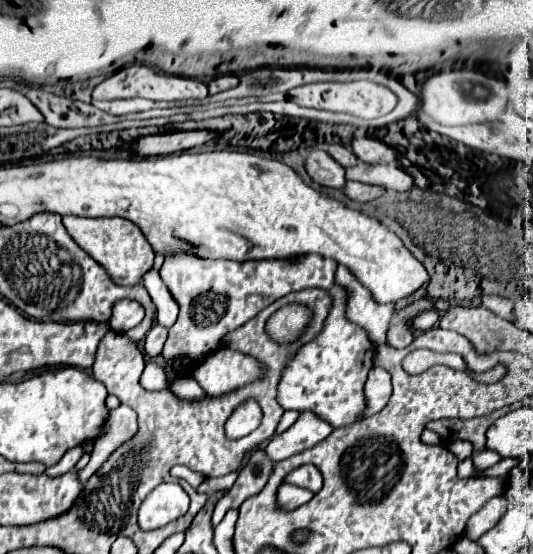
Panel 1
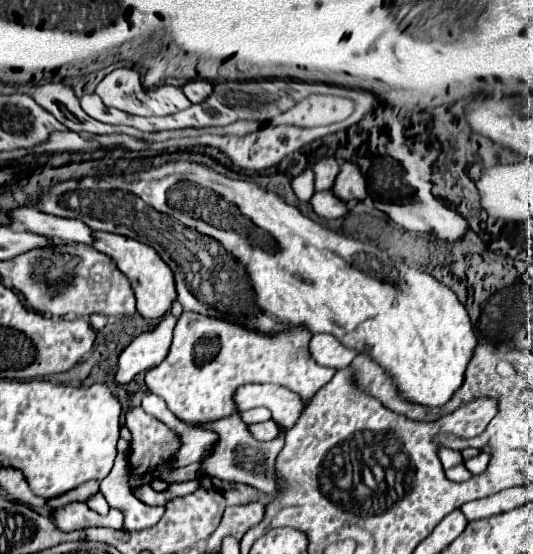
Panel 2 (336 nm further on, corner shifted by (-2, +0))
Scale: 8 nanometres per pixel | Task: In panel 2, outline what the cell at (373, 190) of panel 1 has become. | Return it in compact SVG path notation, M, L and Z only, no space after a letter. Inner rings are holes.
M331 191L315 193L311 197L311 205L313 205L313 211L321 219L339 219L339 217L347 215L347 203L343 203L341 199L335 199L335 195L331 195Z

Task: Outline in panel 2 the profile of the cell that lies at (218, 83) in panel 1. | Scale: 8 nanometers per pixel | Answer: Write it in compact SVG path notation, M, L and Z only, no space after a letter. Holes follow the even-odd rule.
M191 81L183 87L183 93L191 103L201 103L203 99L207 99L207 95L211 95L211 91L213 85L209 81Z

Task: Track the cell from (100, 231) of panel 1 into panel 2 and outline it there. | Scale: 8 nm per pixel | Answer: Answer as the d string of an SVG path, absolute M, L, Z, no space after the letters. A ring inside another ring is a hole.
M95 233L95 243L93 247L109 257L113 257L113 261L117 263L117 267L127 275L127 279L133 285L135 297L137 297L137 311L149 319L149 321L157 321L159 317L163 317L169 309L173 299L177 297L175 293L175 281L173 281L173 273L167 267L167 263L155 253L155 249L151 249L149 245L143 245L135 239L123 237L123 235L115 235L115 233Z

